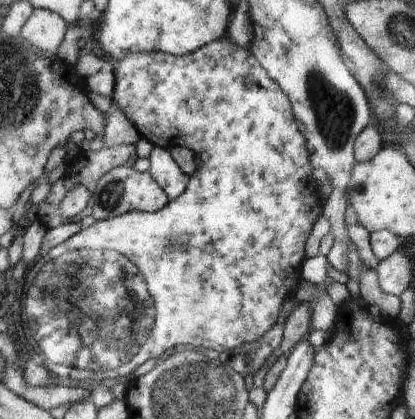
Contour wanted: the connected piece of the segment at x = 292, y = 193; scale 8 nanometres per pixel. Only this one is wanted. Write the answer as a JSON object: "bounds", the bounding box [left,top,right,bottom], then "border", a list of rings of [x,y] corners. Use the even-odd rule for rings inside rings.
{"bounds":[21,36,325,381],"border":[[[224,36],[182,56],[166,54],[162,51],[142,51],[128,53],[114,62],[116,84],[111,97],[118,103],[139,136],[149,141],[154,147],[163,149],[185,146],[193,150],[203,164],[188,178],[189,186],[185,188],[185,191],[178,198],[167,202],[167,205],[158,212],[134,211],[105,221],[96,221],[95,224],[91,224],[85,230],[80,230],[71,239],[53,248],[47,254],[34,259],[28,266],[23,278],[25,288],[21,300],[23,336],[27,339],[29,346],[30,343],[31,347],[36,345],[42,355],[57,367],[60,365],[66,368],[76,366],[83,370],[91,368],[89,378],[94,381],[128,376],[149,359],[160,359],[175,350],[173,346],[205,348],[216,350],[223,355],[225,351],[260,340],[267,330],[277,323],[283,304],[287,300],[295,299],[297,288],[303,280],[302,263],[306,256],[306,243],[315,222],[322,216],[325,197],[319,190],[320,184],[313,178],[315,166],[311,165],[304,135],[299,132],[295,124],[288,97],[281,91],[277,82],[269,78],[267,72],[259,65],[250,51],[233,43],[227,40],[227,36]],[[247,80],[253,81],[251,86],[247,85]]]}

